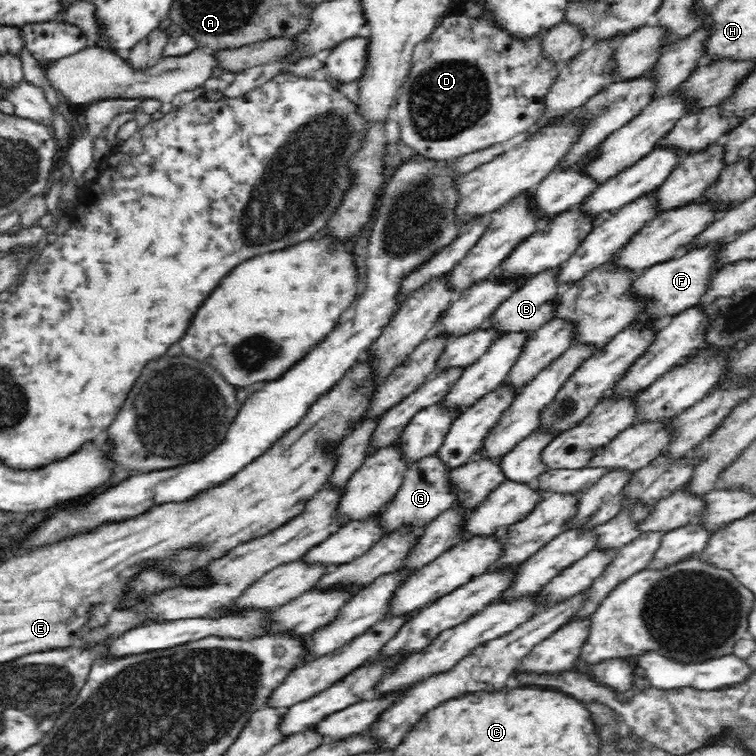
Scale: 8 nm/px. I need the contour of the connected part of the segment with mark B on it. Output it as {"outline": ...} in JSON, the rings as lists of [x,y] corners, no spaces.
{"outline":[[[554,269],[528,277],[508,298],[498,304],[494,312],[484,321],[482,328],[489,328],[500,337],[515,333],[534,333],[551,319],[551,302],[562,289],[564,287],[561,288],[556,284]]]}

